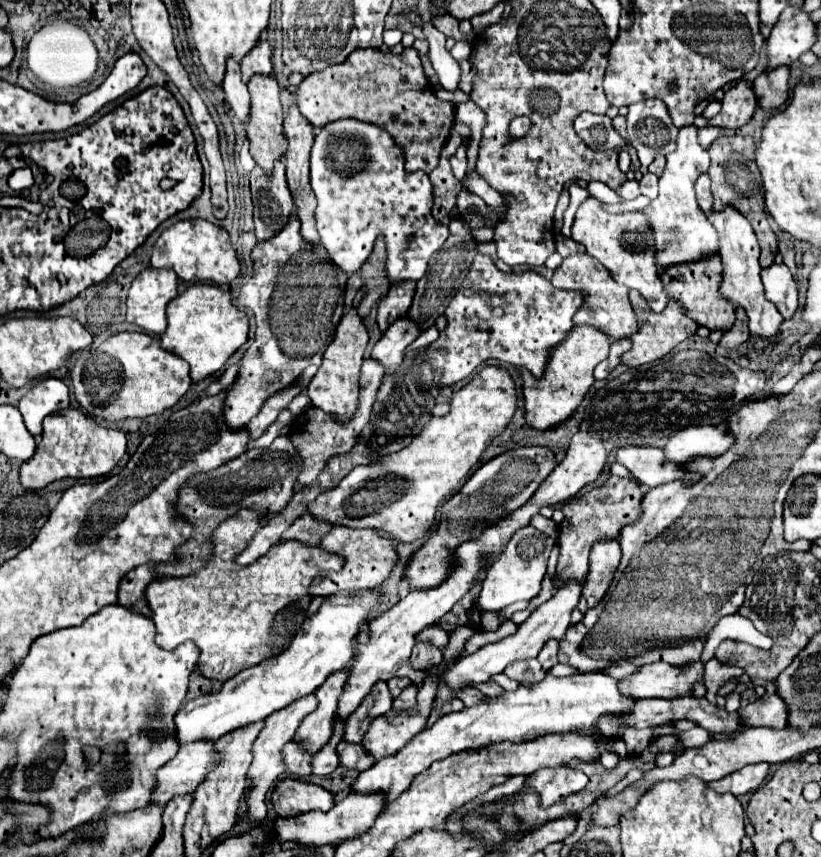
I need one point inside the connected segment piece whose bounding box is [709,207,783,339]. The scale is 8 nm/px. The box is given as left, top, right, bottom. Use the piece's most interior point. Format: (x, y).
(741, 285)

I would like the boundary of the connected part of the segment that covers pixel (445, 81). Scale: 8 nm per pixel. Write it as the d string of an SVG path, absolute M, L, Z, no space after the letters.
M407 11L405 19L417 27L421 27L425 39L429 41L429 59L433 63L433 69L437 71L439 83L447 89L447 91L455 91L459 87L459 77L461 77L461 69L459 63L449 55L449 51L445 49L445 35L433 27L431 21L423 21L419 17L417 11Z

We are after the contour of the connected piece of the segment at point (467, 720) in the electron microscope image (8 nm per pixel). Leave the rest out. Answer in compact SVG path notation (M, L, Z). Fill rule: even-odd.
M591 673L575 677L553 677L545 675L541 683L519 685L515 691L503 691L499 697L487 697L483 703L465 707L457 713L447 713L439 717L431 727L413 737L397 755L383 757L373 763L367 771L359 773L353 783L355 793L377 793L383 791L389 797L399 797L413 781L415 775L429 769L431 763L447 759L453 753L467 749L481 749L489 743L501 741L531 741L549 733L577 731L581 727L591 727L597 717L605 713L625 713L633 707L633 699L625 697L617 689L617 679Z

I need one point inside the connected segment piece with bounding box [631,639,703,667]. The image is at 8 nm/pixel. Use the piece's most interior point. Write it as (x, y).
(690, 650)

